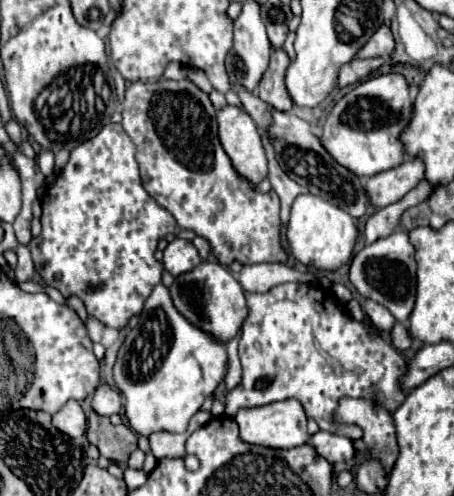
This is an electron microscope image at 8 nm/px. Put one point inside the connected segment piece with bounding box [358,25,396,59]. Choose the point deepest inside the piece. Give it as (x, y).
(382, 44)

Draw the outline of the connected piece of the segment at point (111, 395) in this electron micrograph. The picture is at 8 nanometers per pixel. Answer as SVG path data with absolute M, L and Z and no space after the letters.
M102 383L102 385L96 389L96 393L94 393L92 409L94 409L96 413L100 413L100 415L110 417L110 415L118 413L120 407L122 407L122 395L120 395L120 391L114 389L114 387L108 387L106 383Z

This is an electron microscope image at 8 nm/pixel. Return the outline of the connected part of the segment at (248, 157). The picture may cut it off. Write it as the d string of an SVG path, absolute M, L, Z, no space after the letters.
M226 105L218 111L218 135L242 177L260 183L268 175L268 159L258 127L242 107Z

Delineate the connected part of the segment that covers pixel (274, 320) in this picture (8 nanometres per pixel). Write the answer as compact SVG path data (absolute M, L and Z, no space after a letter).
M284 283L276 285L266 293L246 293L248 317L242 325L242 337L238 345L242 361L242 383L226 395L226 415L234 417L242 407L262 407L274 401L298 399L310 419L318 423L322 431L336 433L350 439L362 439L362 429L356 425L336 425L332 413L340 397L364 397L380 403L390 415L402 405L406 391L400 379L406 375L408 367L402 355L386 343L376 329L364 321L356 321L346 307L338 303L332 291L318 285L304 283Z

